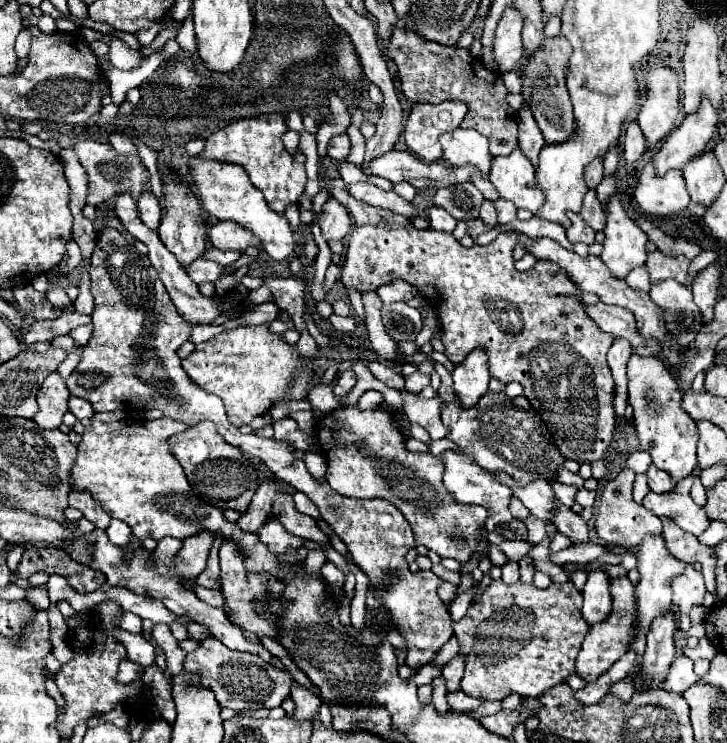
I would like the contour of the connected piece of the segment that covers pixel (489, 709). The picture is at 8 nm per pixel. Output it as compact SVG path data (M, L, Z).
M484 701L483 704L475 710L465 712L470 714L475 720L480 720L482 717L498 713L502 709L502 701Z

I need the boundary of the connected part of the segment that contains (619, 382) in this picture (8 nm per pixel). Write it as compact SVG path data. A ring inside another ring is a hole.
M615 337L609 353L607 353L607 361L615 379L615 387L617 387L617 397L615 397L615 413L619 417L619 425L625 425L625 405L627 405L627 375L625 375L625 367L627 361L631 357L631 345L629 341Z

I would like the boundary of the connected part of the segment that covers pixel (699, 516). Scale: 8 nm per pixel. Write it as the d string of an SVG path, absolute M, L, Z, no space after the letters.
M690 475L683 479L673 493L657 495L649 491L643 499L643 507L653 511L657 517L673 519L683 531L691 535L699 535L709 527L709 517L705 517L703 507L695 505L690 497L693 477Z

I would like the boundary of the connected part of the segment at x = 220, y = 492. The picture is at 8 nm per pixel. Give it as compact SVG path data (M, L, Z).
M201 421L199 425L187 427L183 433L173 435L169 439L169 447L185 469L195 495L199 495L205 503L215 505L217 509L235 509L239 513L247 513L247 507L259 487L257 473L251 461L237 447L223 441L211 421Z

